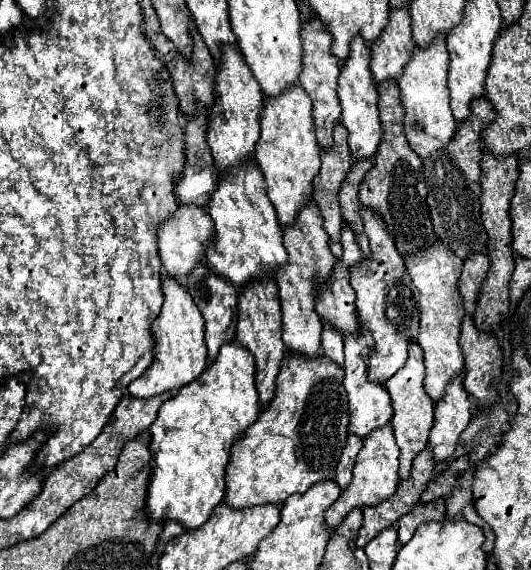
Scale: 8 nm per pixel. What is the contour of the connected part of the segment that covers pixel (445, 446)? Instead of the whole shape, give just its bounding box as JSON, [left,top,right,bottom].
[429,376,471,462]

